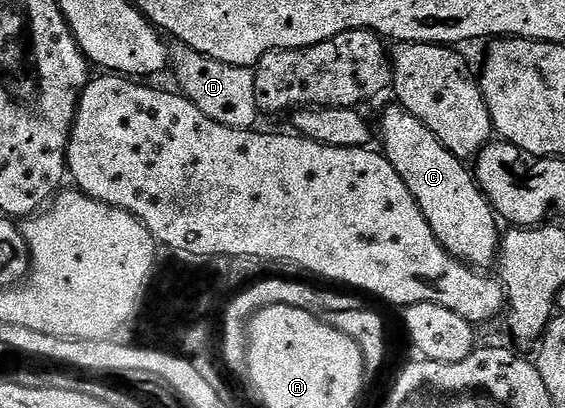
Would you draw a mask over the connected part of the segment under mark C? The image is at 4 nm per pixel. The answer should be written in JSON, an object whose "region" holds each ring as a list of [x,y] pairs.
{"region":[[[392,107],[381,116],[380,147],[383,149],[383,155],[391,162],[391,166],[395,166],[395,174],[403,178],[407,190],[411,190],[419,210],[423,210],[423,218],[427,218],[427,226],[431,226],[441,247],[454,260],[474,270],[488,269],[488,264],[492,260],[494,263],[499,256],[499,231],[497,232],[499,217],[478,186],[476,175],[470,169],[468,172],[463,161],[455,154],[451,154],[451,150],[447,150],[447,146],[443,146],[443,142],[439,142],[439,138],[435,138],[435,134],[431,134],[431,130],[423,126],[423,122],[419,122],[419,118],[411,115],[406,108]]]}

